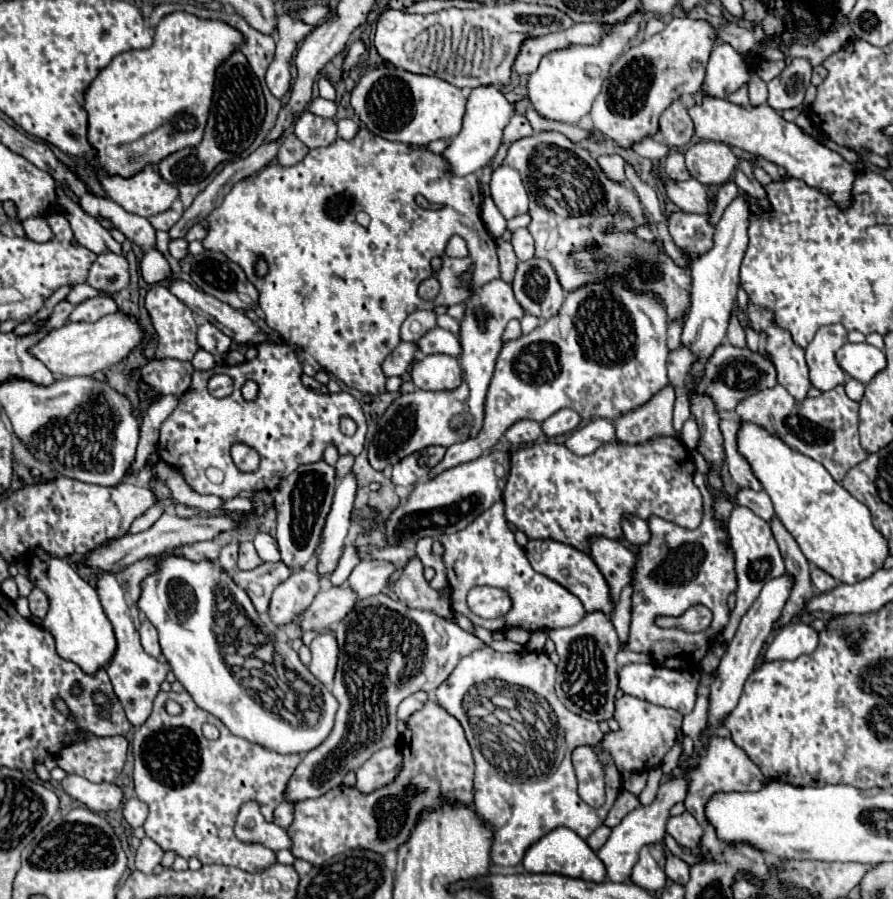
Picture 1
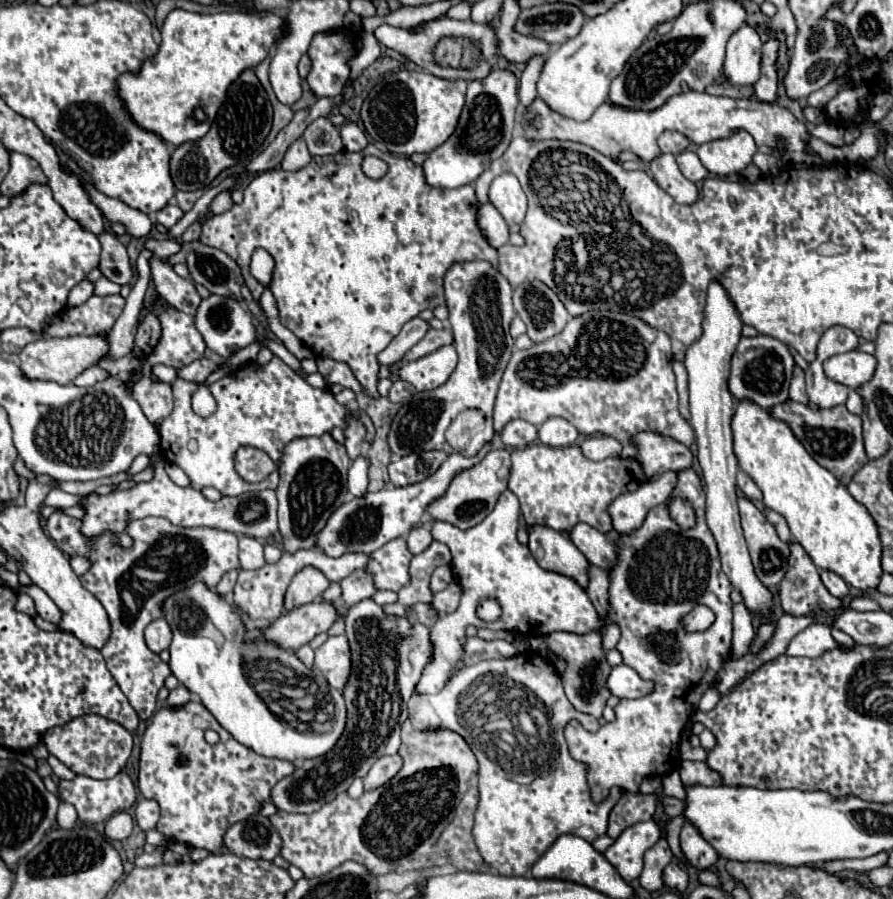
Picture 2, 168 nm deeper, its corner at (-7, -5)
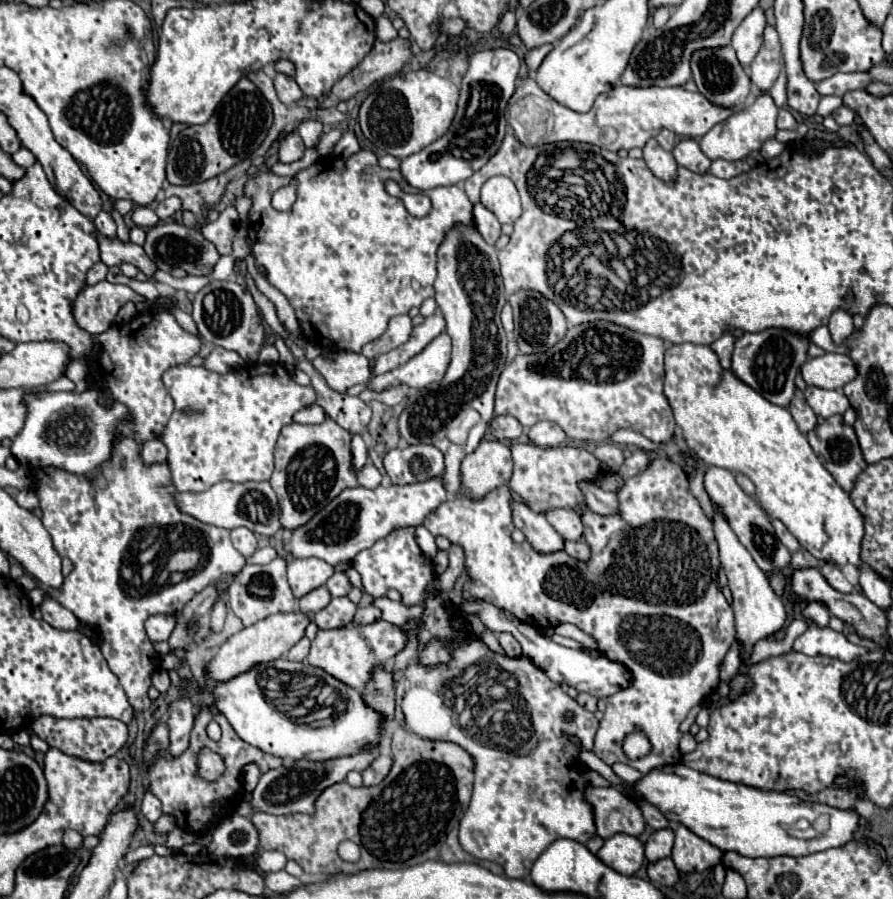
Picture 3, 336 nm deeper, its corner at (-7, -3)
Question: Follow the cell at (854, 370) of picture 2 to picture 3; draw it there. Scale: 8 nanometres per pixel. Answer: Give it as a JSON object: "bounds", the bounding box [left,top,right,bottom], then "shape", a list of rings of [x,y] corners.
{"bounds":[801,353,857,389],"shape":[[[825,353],[821,357],[807,359],[801,373],[807,385],[817,385],[821,389],[843,389],[843,385],[857,377],[855,361],[841,353]]]}

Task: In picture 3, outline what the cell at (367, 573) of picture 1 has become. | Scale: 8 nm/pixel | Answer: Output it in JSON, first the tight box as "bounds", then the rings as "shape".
{"bounds":[325,573,353,597],"shape":[[[333,573],[333,577],[325,585],[333,597],[345,597],[353,589],[353,585],[351,585],[351,581],[347,581],[345,573]]]}

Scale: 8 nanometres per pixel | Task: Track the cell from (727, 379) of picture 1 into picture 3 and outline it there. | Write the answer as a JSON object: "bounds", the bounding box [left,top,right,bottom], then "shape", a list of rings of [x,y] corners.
{"bounds":[731,329,809,407],"shape":[[[765,329],[759,333],[743,333],[735,341],[731,371],[735,373],[735,377],[739,377],[743,383],[747,383],[751,389],[755,389],[767,401],[771,401],[779,407],[787,407],[791,403],[791,397],[795,391],[797,369],[807,359],[807,347],[809,347],[807,337],[793,335],[785,329]]]}

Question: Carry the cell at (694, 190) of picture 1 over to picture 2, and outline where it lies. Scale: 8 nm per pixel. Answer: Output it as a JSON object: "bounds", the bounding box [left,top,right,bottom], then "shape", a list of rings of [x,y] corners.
{"bounds":[649,153,699,203],"shape":[[[661,153],[649,163],[649,169],[659,187],[665,189],[677,203],[695,203],[695,199],[699,197],[695,183],[691,183],[681,175],[675,163],[675,155]]]}

